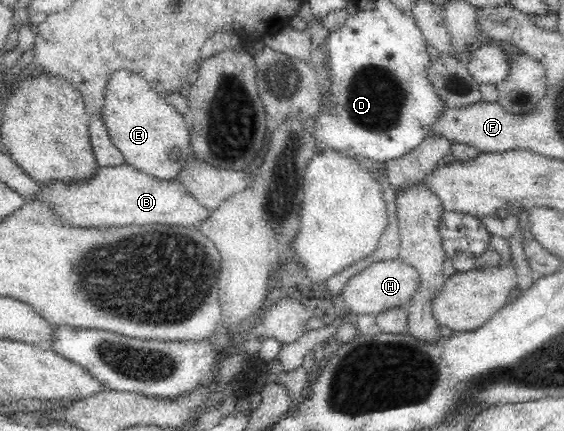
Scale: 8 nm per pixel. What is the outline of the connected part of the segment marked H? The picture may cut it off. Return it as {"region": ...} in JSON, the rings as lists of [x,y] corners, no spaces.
{"region":[[[400,258],[372,264],[350,279],[342,295],[346,307],[358,315],[377,315],[386,310],[408,308],[421,286],[420,274]]]}

